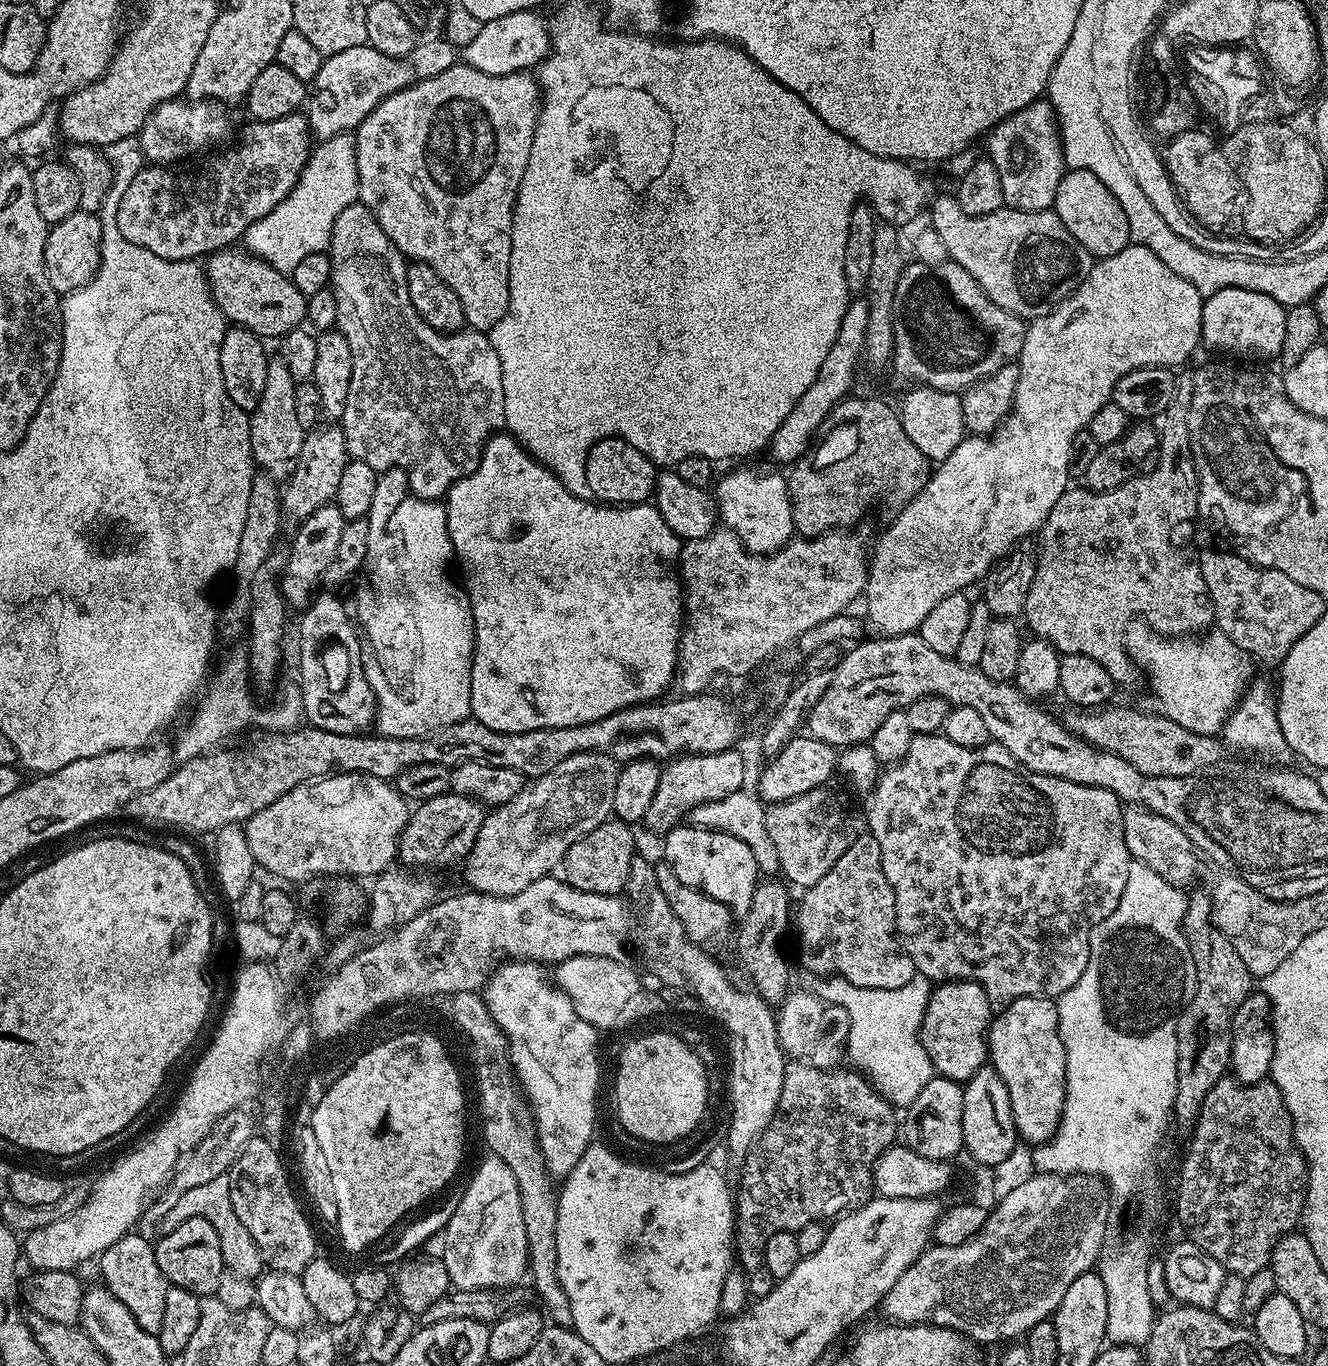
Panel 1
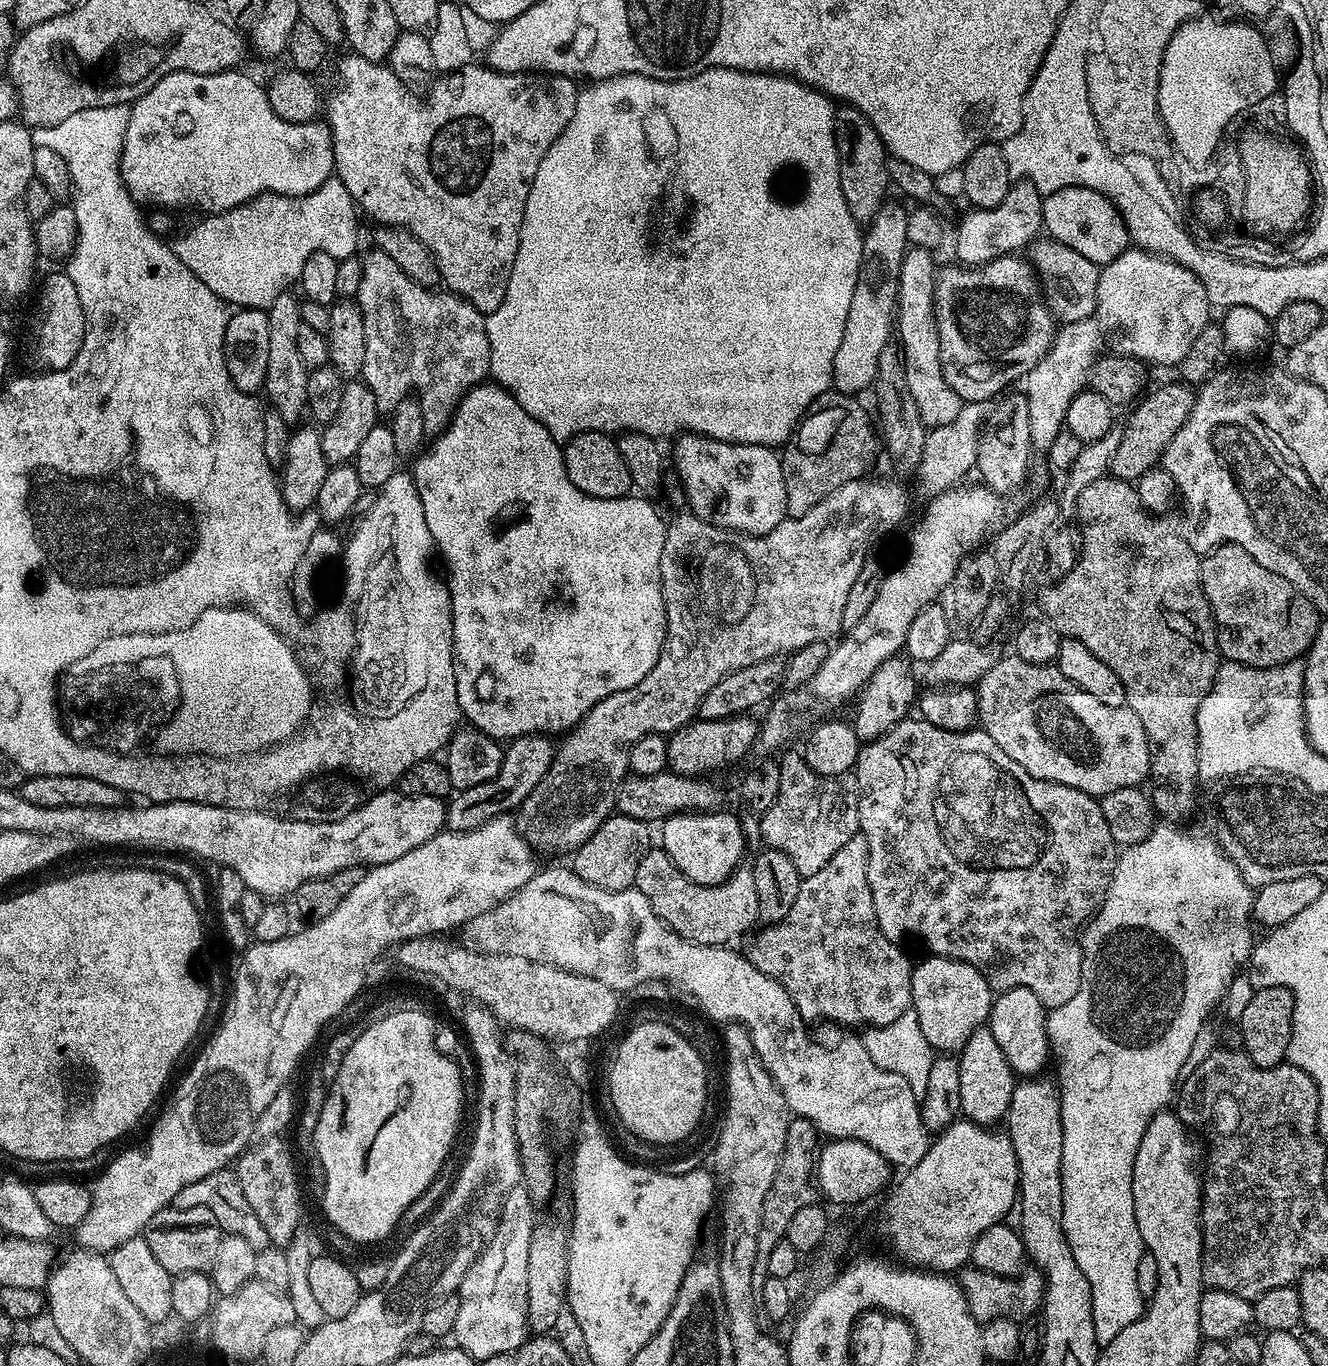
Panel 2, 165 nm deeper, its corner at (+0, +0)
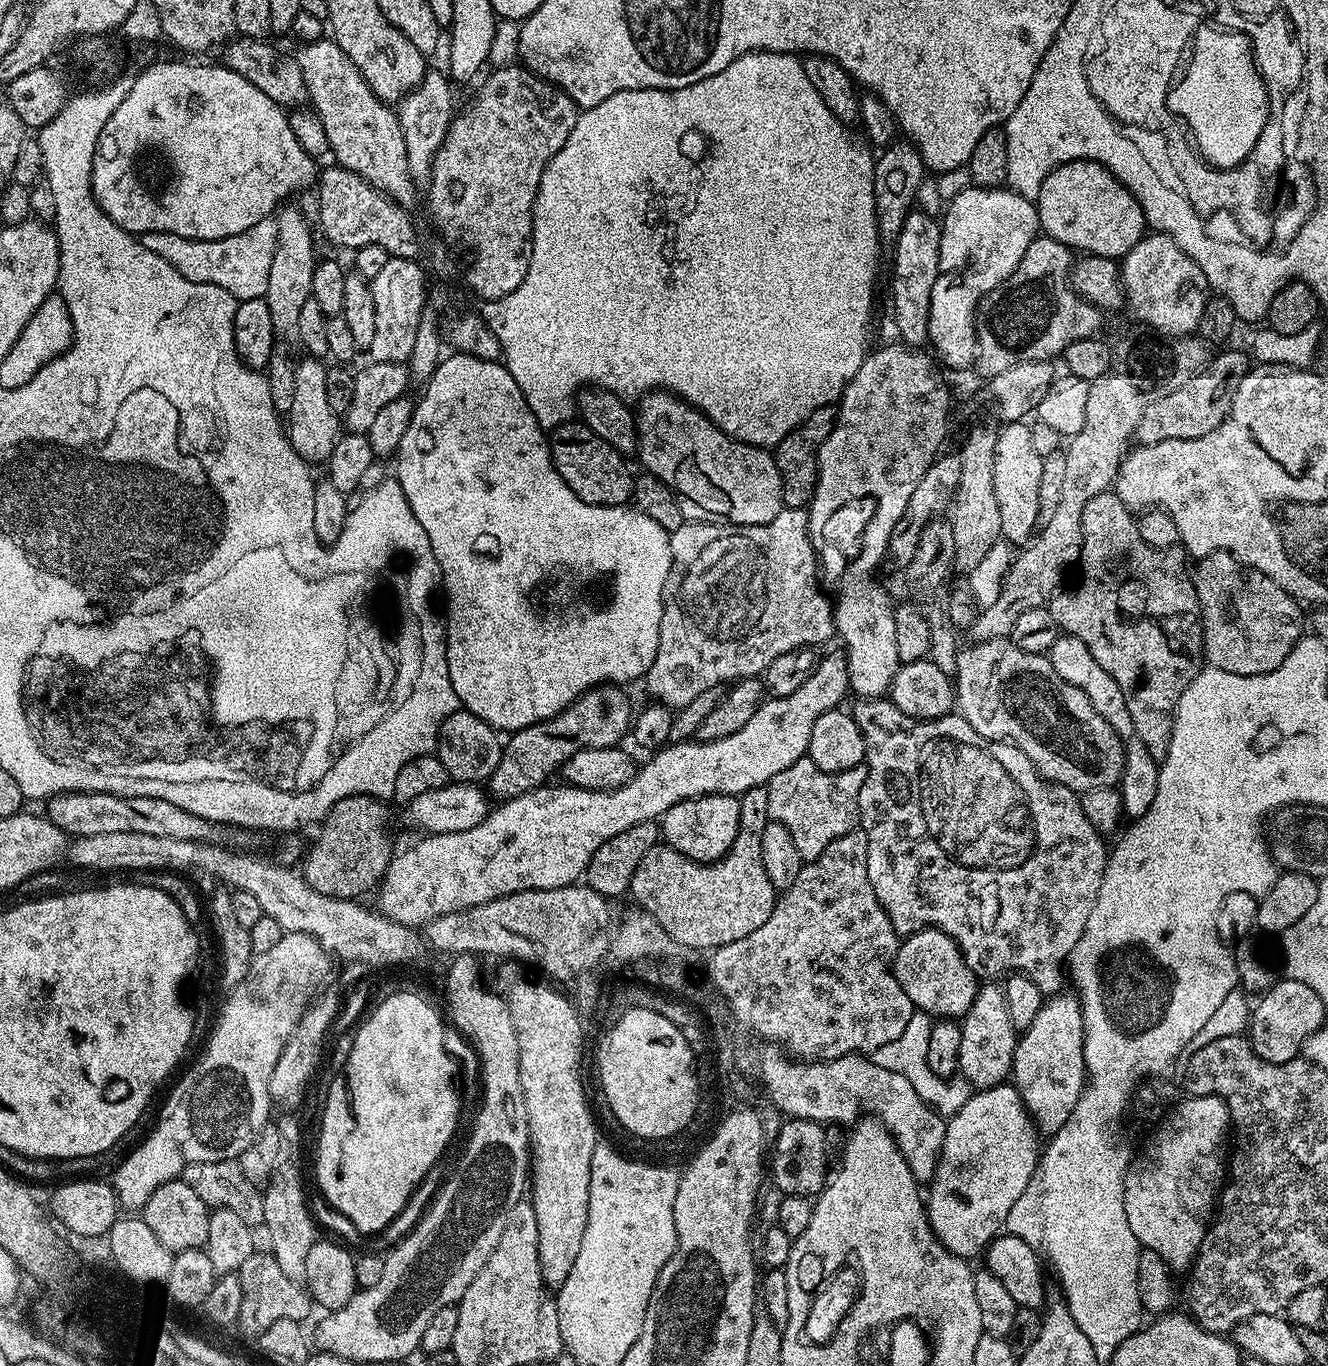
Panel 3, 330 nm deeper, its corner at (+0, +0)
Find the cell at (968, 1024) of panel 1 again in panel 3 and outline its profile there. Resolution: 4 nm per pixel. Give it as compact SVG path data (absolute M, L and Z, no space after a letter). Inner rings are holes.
M922 928L903 937L896 949L892 972L902 990L906 990L913 1009L932 1018L963 1018L976 997L976 973L970 970L958 945L940 928Z

